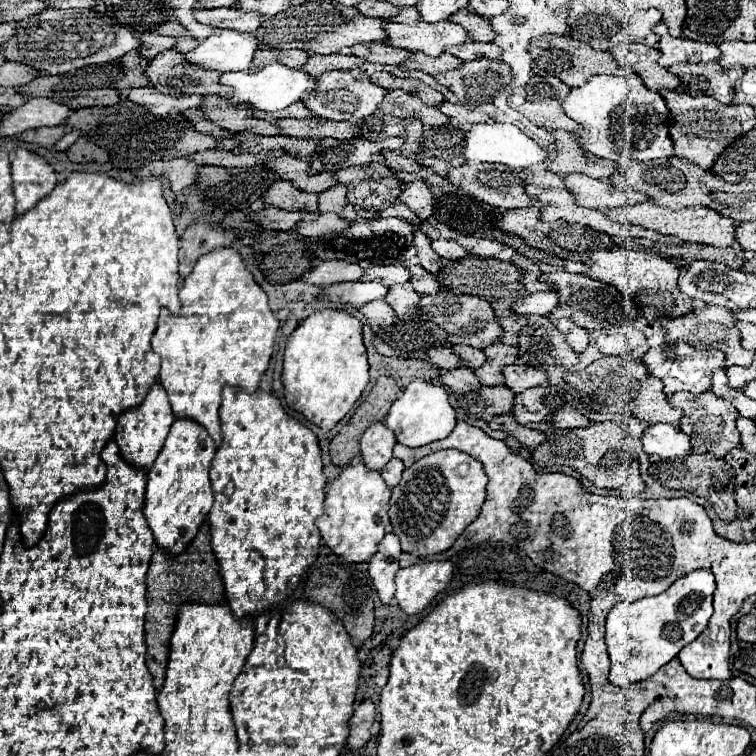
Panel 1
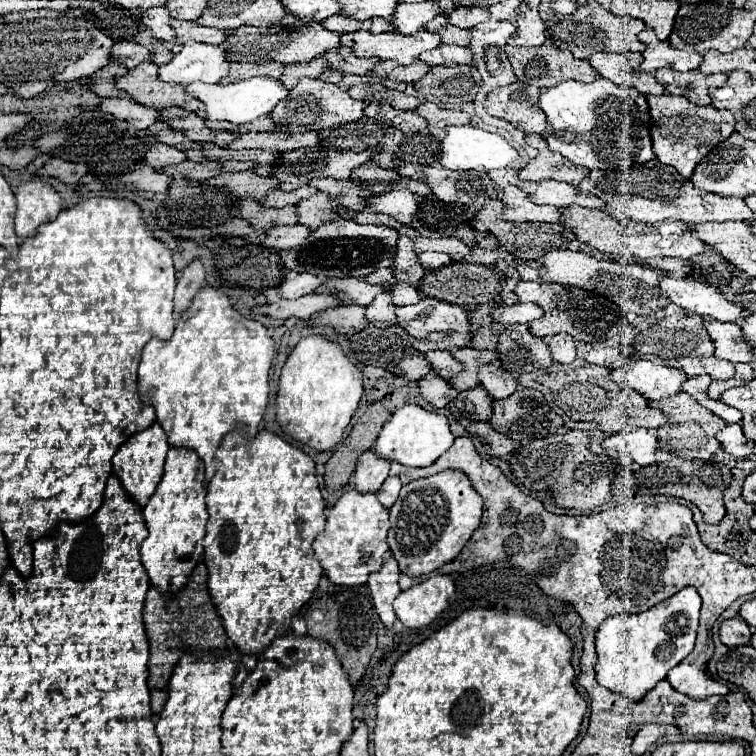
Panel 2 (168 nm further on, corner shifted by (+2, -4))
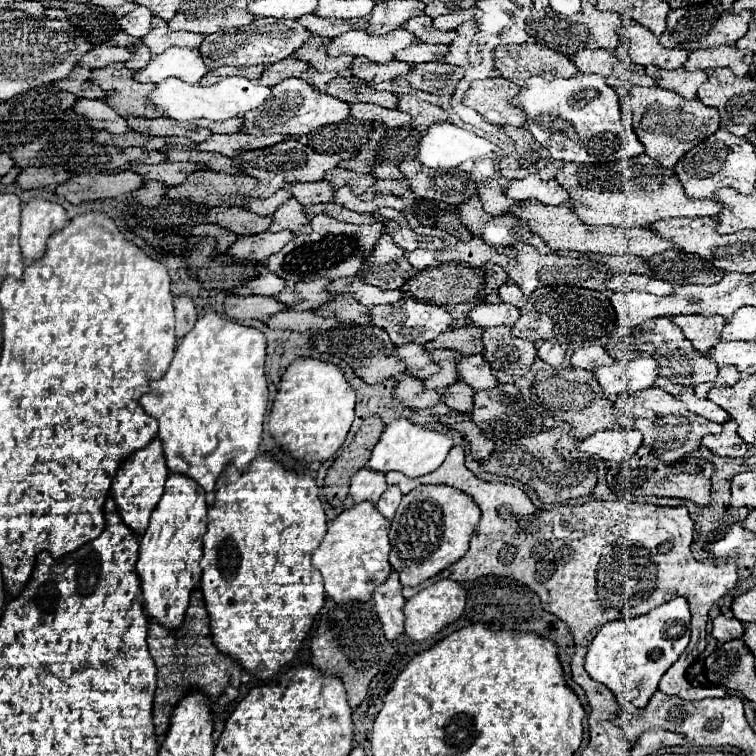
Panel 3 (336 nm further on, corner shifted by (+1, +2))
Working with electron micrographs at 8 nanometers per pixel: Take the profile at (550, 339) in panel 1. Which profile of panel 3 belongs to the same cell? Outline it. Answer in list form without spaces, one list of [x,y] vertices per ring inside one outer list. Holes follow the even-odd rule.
[[[507,326],[487,328],[481,336],[483,340],[483,358],[493,370],[503,370],[507,374],[523,376],[529,372],[537,350],[533,342],[511,336]]]

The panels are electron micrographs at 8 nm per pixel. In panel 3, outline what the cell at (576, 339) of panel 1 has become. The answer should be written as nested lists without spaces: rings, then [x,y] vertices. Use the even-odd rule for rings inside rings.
[[[553,338],[545,340],[539,348],[539,360],[543,360],[545,364],[551,364],[551,366],[561,366],[565,360],[565,350],[557,340],[553,340]]]

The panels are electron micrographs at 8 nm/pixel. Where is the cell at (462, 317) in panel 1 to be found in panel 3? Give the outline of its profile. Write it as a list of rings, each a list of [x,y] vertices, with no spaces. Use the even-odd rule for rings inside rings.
[[[403,296],[403,300],[397,300],[395,304],[373,306],[369,324],[377,326],[377,328],[383,328],[389,334],[389,338],[395,346],[401,346],[401,344],[407,344],[407,342],[427,344],[451,326],[451,314],[441,306],[423,304],[423,302],[417,302],[411,296]]]

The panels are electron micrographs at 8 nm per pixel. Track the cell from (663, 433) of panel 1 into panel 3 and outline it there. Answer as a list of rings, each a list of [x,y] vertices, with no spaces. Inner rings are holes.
[[[601,430],[577,444],[579,452],[599,456],[605,462],[623,462],[631,458],[641,446],[641,434],[637,430]]]

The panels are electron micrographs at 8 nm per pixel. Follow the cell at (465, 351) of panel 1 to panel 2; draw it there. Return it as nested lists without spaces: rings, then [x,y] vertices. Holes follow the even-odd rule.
[[[436,350],[436,352],[426,352],[426,358],[430,360],[430,364],[434,366],[434,372],[442,378],[454,378],[456,374],[460,374],[464,370],[464,364],[458,362],[450,352],[446,350]]]

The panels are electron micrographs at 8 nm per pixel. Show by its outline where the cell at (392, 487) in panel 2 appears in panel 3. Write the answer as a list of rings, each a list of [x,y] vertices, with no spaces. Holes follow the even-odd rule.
[[[389,486],[389,488],[383,492],[383,496],[379,498],[377,510],[379,510],[387,520],[391,520],[391,518],[395,516],[395,510],[399,508],[399,500],[401,500],[399,488],[397,488],[397,486]]]

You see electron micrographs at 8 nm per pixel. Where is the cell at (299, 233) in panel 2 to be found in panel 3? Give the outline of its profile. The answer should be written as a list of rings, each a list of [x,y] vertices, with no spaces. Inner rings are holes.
[[[263,232],[257,236],[243,236],[235,240],[235,244],[227,250],[227,254],[241,262],[259,264],[271,254],[279,252],[291,238],[293,238],[291,232]]]

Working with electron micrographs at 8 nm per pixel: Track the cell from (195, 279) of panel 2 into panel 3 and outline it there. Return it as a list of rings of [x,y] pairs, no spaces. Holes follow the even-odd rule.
[[[189,296],[175,298],[175,334],[179,340],[187,336],[187,332],[191,332],[195,320],[197,320],[197,310],[193,300]]]

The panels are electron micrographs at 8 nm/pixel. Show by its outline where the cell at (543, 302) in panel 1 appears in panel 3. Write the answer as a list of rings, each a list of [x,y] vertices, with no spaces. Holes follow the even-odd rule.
[[[499,302],[499,304],[479,304],[471,312],[467,312],[469,324],[477,328],[493,328],[493,326],[513,326],[519,318],[519,308]]]

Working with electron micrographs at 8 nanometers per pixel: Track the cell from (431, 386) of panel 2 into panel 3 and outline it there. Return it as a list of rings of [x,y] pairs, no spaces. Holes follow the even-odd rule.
[[[407,374],[397,376],[395,388],[393,388],[393,398],[397,398],[403,406],[413,408],[413,410],[429,408],[441,400],[435,390],[425,390],[421,380],[415,380],[413,376],[407,376]]]

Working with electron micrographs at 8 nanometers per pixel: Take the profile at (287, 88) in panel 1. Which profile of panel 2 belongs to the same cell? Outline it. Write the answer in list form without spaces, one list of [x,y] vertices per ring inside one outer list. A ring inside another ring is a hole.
[[[254,76],[248,80],[232,82],[232,84],[206,84],[206,82],[192,82],[186,86],[186,92],[206,104],[206,118],[210,120],[230,120],[234,124],[252,122],[260,116],[266,116],[274,110],[274,106],[288,96],[288,88],[274,80],[272,76]]]

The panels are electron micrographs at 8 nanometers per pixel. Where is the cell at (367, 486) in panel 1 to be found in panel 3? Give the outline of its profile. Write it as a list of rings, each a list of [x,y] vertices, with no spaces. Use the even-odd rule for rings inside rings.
[[[371,502],[355,504],[351,510],[343,510],[333,522],[327,524],[327,534],[321,546],[313,552],[313,566],[321,572],[327,598],[331,598],[335,604],[349,604],[349,602],[369,602],[375,588],[387,580],[391,574],[391,566],[387,562],[389,556],[389,520],[381,516],[381,512]]]

